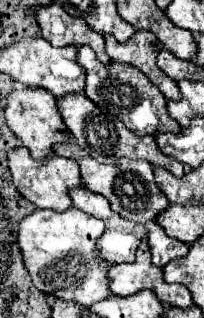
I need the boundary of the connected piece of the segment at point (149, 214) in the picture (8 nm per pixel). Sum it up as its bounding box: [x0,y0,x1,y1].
[52,137,168,223]

